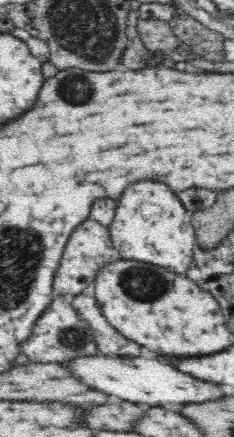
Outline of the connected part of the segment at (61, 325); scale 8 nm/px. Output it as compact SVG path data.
M55 295L52 304L44 310L44 314L36 322L36 328L32 330L36 332L32 332L32 340L24 344L24 354L34 362L68 362L74 358L98 354L94 329L90 328L90 323L74 308L72 299L68 296Z

